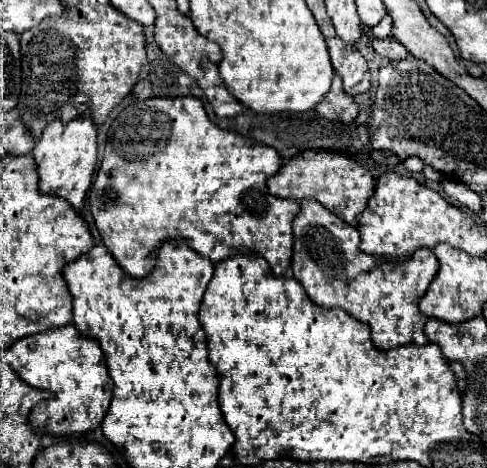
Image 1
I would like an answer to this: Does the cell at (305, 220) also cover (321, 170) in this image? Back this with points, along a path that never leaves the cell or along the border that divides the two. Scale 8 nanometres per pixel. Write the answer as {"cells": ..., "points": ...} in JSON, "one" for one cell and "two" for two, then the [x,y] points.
{"cells":"two","points":[[299,202],[308,199],[319,201],[322,205],[326,206],[326,209],[332,210],[332,213],[335,213],[340,219],[347,222]]}

